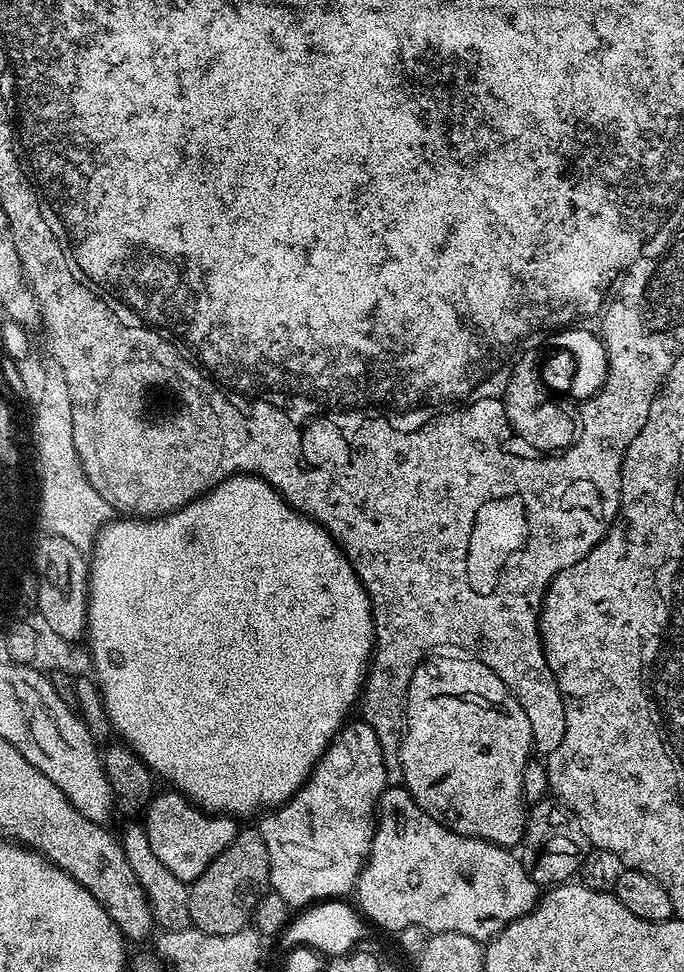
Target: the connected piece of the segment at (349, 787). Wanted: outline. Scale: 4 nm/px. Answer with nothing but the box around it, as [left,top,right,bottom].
[258,718,390,910]

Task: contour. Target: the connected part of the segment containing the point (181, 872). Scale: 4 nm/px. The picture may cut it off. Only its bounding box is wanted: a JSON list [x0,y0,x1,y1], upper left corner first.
[142,790,238,882]

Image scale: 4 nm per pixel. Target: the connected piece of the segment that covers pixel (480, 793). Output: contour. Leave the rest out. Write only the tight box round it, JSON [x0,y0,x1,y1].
[400,659,534,849]

